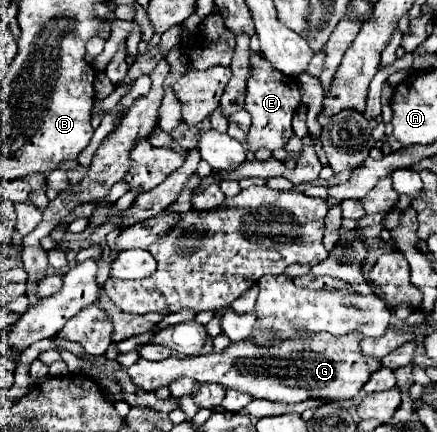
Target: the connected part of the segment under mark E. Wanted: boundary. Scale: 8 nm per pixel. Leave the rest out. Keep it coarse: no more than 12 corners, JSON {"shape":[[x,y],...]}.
{"shape":[[254,54],[246,92],[246,150],[294,136],[298,80]]}

